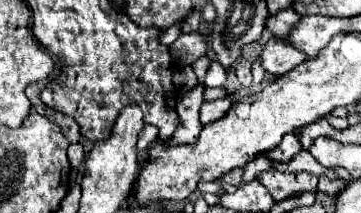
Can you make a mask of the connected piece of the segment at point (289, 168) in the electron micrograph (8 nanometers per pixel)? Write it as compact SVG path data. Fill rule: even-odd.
M301 150L297 154L297 158L289 160L289 164L287 162L283 162L283 164L273 162L273 170L279 170L279 172L309 172L313 176L325 176L329 180L339 180L339 176L331 168L323 168L307 150Z

